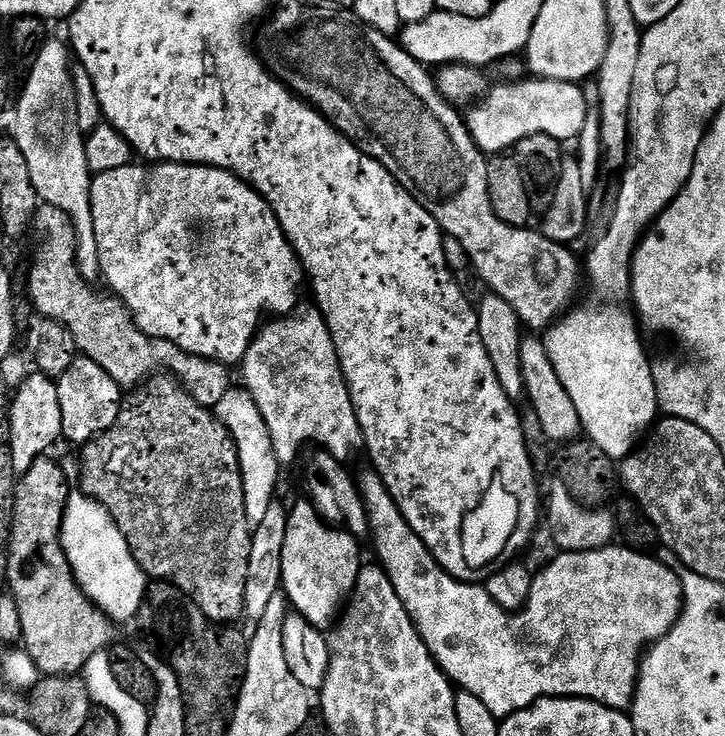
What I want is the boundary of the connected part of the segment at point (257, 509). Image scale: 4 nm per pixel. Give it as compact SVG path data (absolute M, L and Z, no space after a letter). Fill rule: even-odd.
M240 386L229 388L227 394L215 401L214 411L216 417L228 428L228 432L237 446L243 445L243 440L245 440L250 447L260 448L260 452L254 453L253 456L241 455L240 473L244 478L244 501L249 521L263 521L273 507L272 495L276 492L276 471L278 471L276 455L272 449L272 439L268 433L266 422L258 410L254 398Z

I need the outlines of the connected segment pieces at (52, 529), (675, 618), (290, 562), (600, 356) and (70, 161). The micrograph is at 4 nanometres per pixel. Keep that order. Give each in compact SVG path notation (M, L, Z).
M45 454L37 458L30 470L19 477L16 485L16 501L14 502L12 536L8 544L8 582L10 595L16 601L22 622L22 644L25 644L27 655L32 657L33 665L41 668L44 676L75 676L83 673L84 667L94 658L94 654L102 652L107 644L113 643L113 621L101 608L92 603L90 597L80 589L76 575L72 573L70 562L64 553L60 541L60 531L64 521L64 511L68 505L68 476L60 469L56 460Z
M369 470L364 476L364 481L359 481L358 489L364 499L365 510L368 514L368 527L370 538L376 542L376 552L380 555L379 563L382 565L388 577L392 579L392 585L396 587L396 593L402 598L408 615L412 617L412 623L420 631L421 641L432 651L437 664L444 669L449 681L456 680L463 691L476 695L489 707L497 718L507 718L524 708L530 708L537 700L545 696L578 696L589 700L596 700L605 704L607 708L619 708L628 710L632 707L632 699L636 696L636 682L640 679L640 662L645 655L646 649L667 636L669 630L680 621L680 613L684 611L684 585L685 581L672 568L667 568L660 560L655 560L644 550L637 550L632 546L624 548L612 548L605 546L595 548L589 552L561 551L557 560L552 560L541 572L535 573L532 582L532 593L528 603L518 612L508 612L494 598L490 598L487 587L476 584L463 584L463 579L457 578L444 570L444 567L436 561L430 549L424 545L424 539L420 537L419 531L414 527L413 521L404 517L404 512L395 498L389 494L388 488L384 485L383 479L375 471Z
M300 500L286 516L288 525L282 537L280 554L282 592L289 605L305 616L315 628L328 630L337 623L346 601L356 588L362 561L357 537L347 530L339 532L320 517L308 500Z
M576 306L543 337L562 386L566 386L574 406L578 406L587 439L617 462L625 461L637 450L646 430L658 420L654 364L648 361L648 352L636 329L637 317L633 313L632 316L624 308Z
M45 39L39 49L41 52L37 54L36 61L28 72L24 93L16 104L14 139L18 150L22 150L26 158L26 166L30 166L30 178L36 187L37 197L43 203L52 204L58 210L62 210L68 217L74 229L75 258L77 266L80 267L80 275L92 282L95 281L95 276L101 275L98 242L92 221L94 173L88 169L84 149L86 136L80 121L76 118L76 93L70 48L63 39L61 40Z

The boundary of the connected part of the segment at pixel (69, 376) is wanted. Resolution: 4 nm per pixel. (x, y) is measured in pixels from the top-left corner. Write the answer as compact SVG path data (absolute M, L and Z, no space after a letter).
M80 354L57 383L58 399L62 408L63 439L72 444L83 446L89 444L94 437L109 432L114 422L120 417L122 407L122 389L98 364L89 356Z

